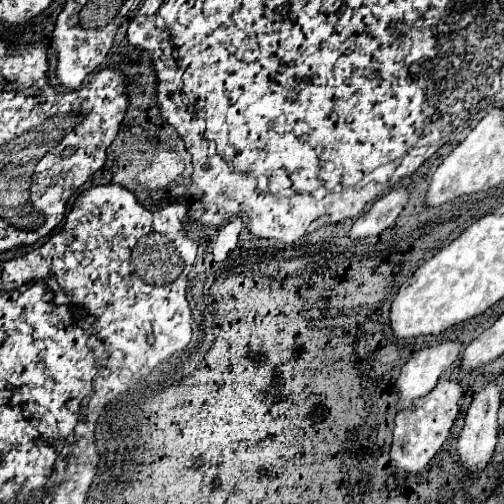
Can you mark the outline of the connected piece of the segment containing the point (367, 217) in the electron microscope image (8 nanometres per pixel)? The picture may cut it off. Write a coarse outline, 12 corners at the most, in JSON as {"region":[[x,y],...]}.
{"region":[[406,188],[378,198],[350,228],[352,240],[378,236],[402,212]]}

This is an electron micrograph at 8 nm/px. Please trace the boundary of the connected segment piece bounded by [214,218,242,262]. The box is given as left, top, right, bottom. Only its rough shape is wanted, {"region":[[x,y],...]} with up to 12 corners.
{"region":[[234,218],[216,238],[214,260],[236,248],[242,220]]}

